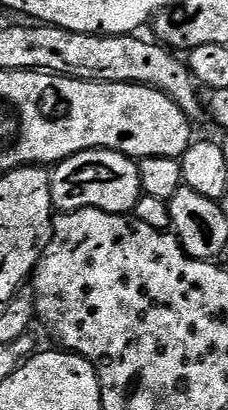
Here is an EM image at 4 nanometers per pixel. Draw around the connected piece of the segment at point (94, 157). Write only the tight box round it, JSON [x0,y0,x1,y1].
[50,151,144,215]

